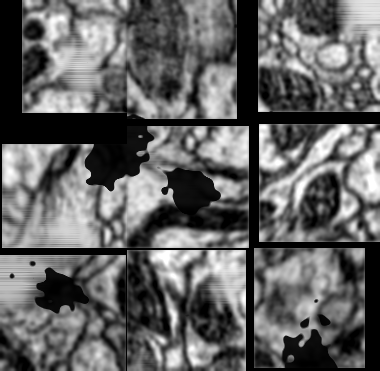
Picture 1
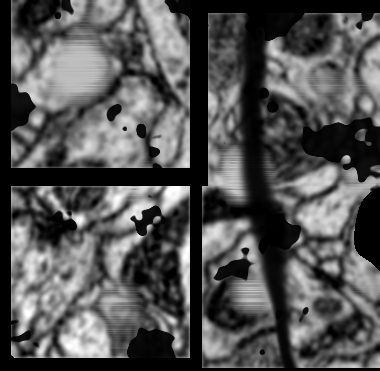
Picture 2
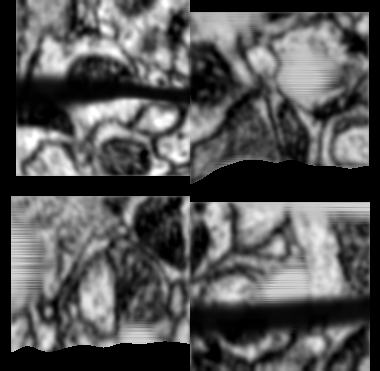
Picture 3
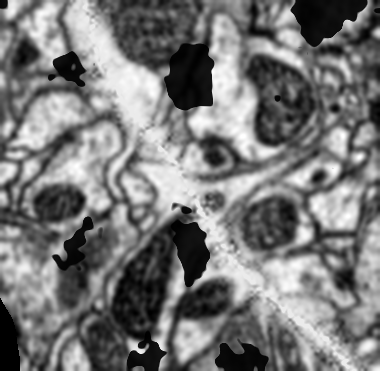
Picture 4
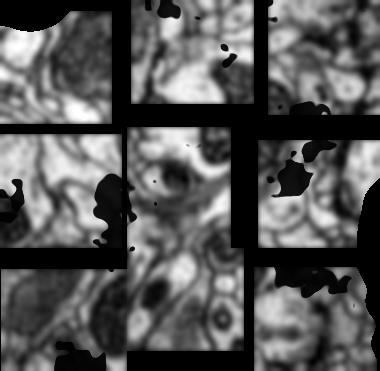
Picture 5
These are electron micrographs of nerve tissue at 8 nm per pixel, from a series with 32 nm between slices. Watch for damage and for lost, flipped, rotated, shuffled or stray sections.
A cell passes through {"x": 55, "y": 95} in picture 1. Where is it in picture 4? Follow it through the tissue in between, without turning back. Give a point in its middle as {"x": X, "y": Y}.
{"x": 48, "y": 119}

